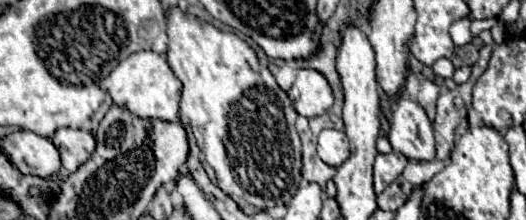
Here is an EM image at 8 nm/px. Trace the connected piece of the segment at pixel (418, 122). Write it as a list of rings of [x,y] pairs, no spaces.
[[[403,91],[395,103],[389,119],[387,139],[393,151],[403,153],[407,159],[431,161],[435,157],[433,129],[425,109]]]

